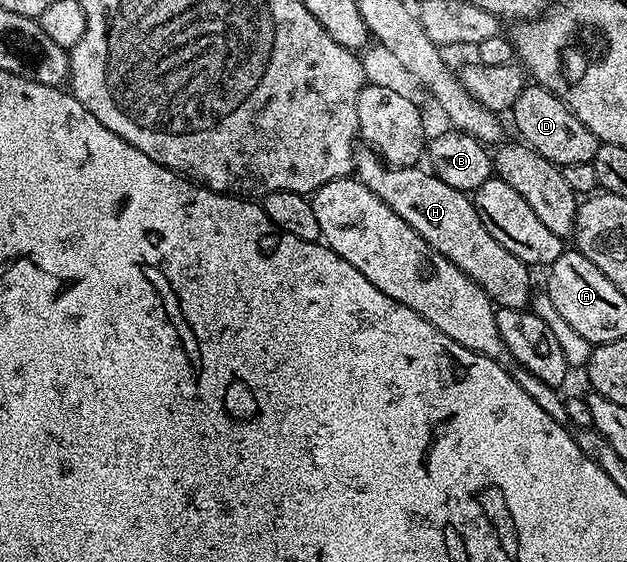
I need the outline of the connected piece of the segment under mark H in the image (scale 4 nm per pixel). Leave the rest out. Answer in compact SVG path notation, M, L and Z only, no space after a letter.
M369 146L359 147L354 154L353 175L368 186L380 202L392 206L392 210L396 210L396 214L400 214L400 218L424 238L431 252L438 252L464 270L466 277L476 282L498 308L526 308L532 296L531 269L488 234L484 222L480 222L473 199L467 193L448 186L448 182L435 176L433 171L423 168L393 168Z

